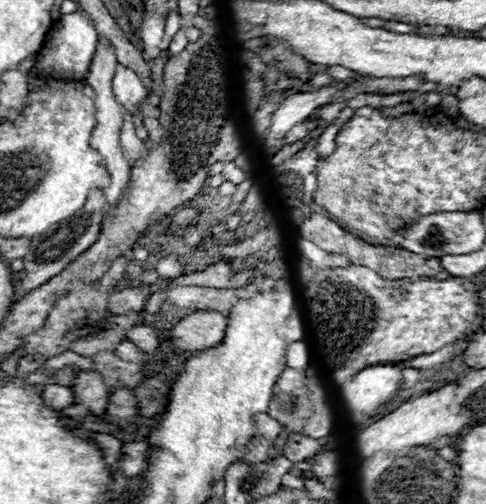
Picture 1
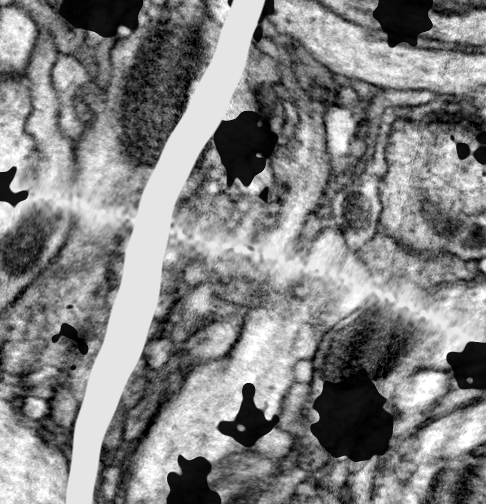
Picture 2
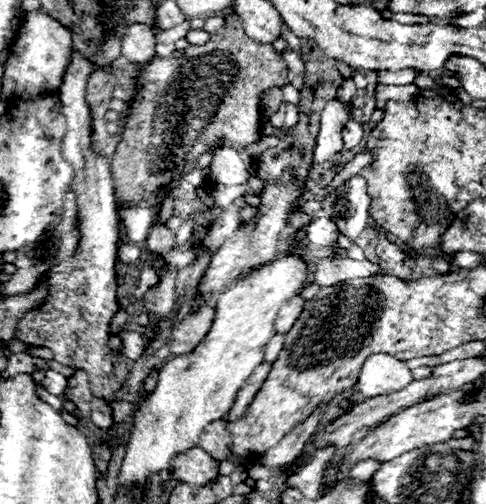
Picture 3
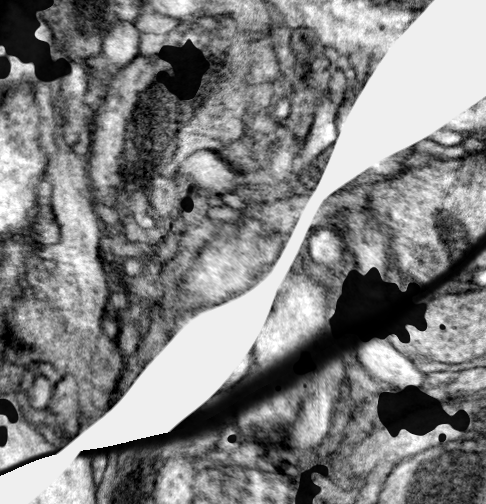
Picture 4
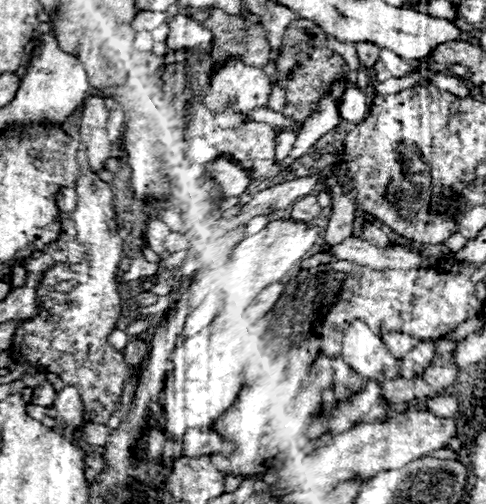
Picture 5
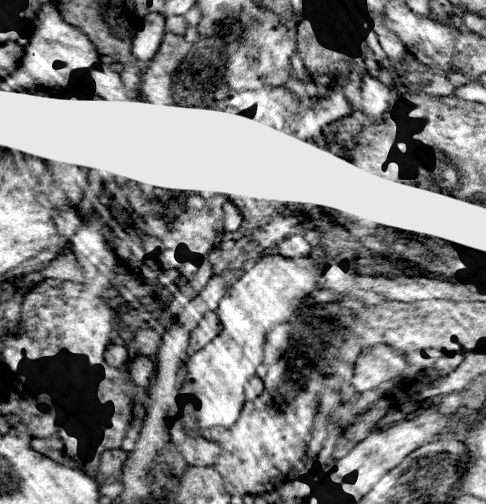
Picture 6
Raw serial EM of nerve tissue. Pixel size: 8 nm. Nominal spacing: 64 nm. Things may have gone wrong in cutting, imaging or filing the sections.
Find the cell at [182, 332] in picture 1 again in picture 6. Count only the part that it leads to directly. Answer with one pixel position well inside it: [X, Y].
[212, 326]

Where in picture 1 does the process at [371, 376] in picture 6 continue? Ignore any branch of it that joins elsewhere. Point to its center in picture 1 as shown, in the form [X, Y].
[368, 393]

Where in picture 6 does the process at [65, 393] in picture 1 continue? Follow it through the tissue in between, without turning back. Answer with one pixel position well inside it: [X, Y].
[44, 426]

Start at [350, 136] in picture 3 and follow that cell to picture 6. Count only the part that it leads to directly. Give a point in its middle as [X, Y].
[376, 97]

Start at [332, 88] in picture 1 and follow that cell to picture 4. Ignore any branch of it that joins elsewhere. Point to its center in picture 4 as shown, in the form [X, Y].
[323, 132]

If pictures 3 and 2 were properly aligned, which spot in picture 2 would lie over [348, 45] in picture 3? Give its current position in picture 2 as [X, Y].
[343, 56]

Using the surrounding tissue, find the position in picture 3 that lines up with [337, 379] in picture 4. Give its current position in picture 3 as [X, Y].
[331, 404]

